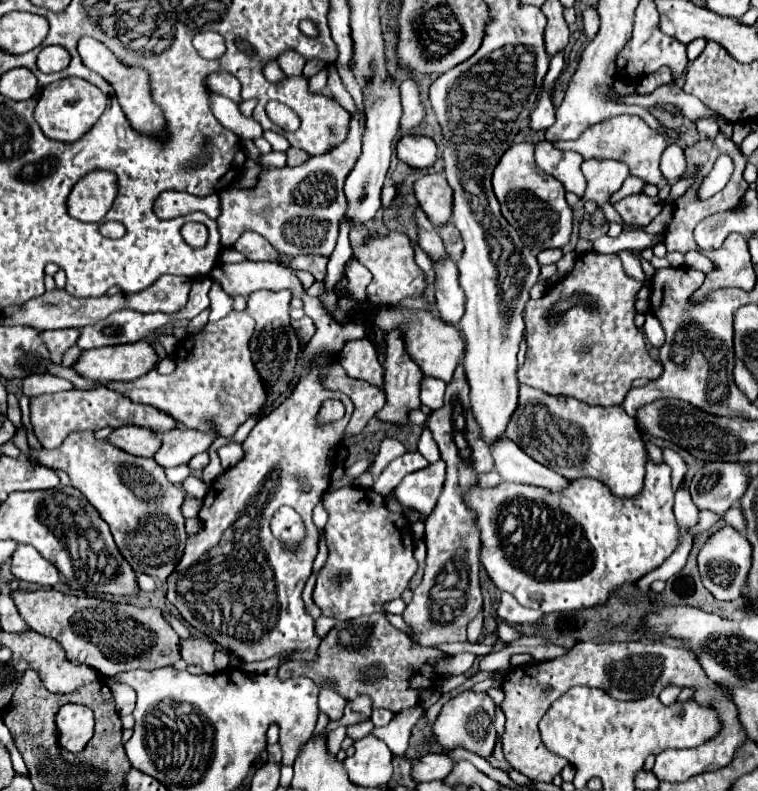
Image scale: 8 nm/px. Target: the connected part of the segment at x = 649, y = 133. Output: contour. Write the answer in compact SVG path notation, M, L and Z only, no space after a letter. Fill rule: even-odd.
M621 114L615 118L607 118L599 124L593 124L591 128L587 128L577 140L555 140L553 142L555 148L559 150L573 150L579 152L583 156L583 160L619 160L623 164L629 166L631 176L637 176L649 184L655 184L657 188L665 188L667 180L663 180L663 174L659 170L659 158L663 154L663 150L667 148L665 138L651 130L643 118L639 116L629 116L629 114Z

